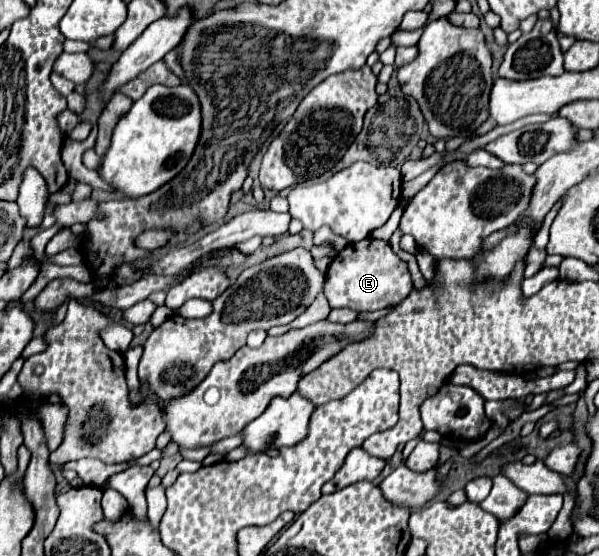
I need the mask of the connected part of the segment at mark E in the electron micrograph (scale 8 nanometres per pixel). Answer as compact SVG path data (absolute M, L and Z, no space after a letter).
M365 238L363 242L355 242L345 246L333 262L327 268L327 278L325 278L325 296L329 300L331 308L351 308L355 312L373 312L373 310L383 310L389 306L401 304L413 290L413 280L407 268L407 262L401 260L389 246L389 242L375 240L375 238Z

